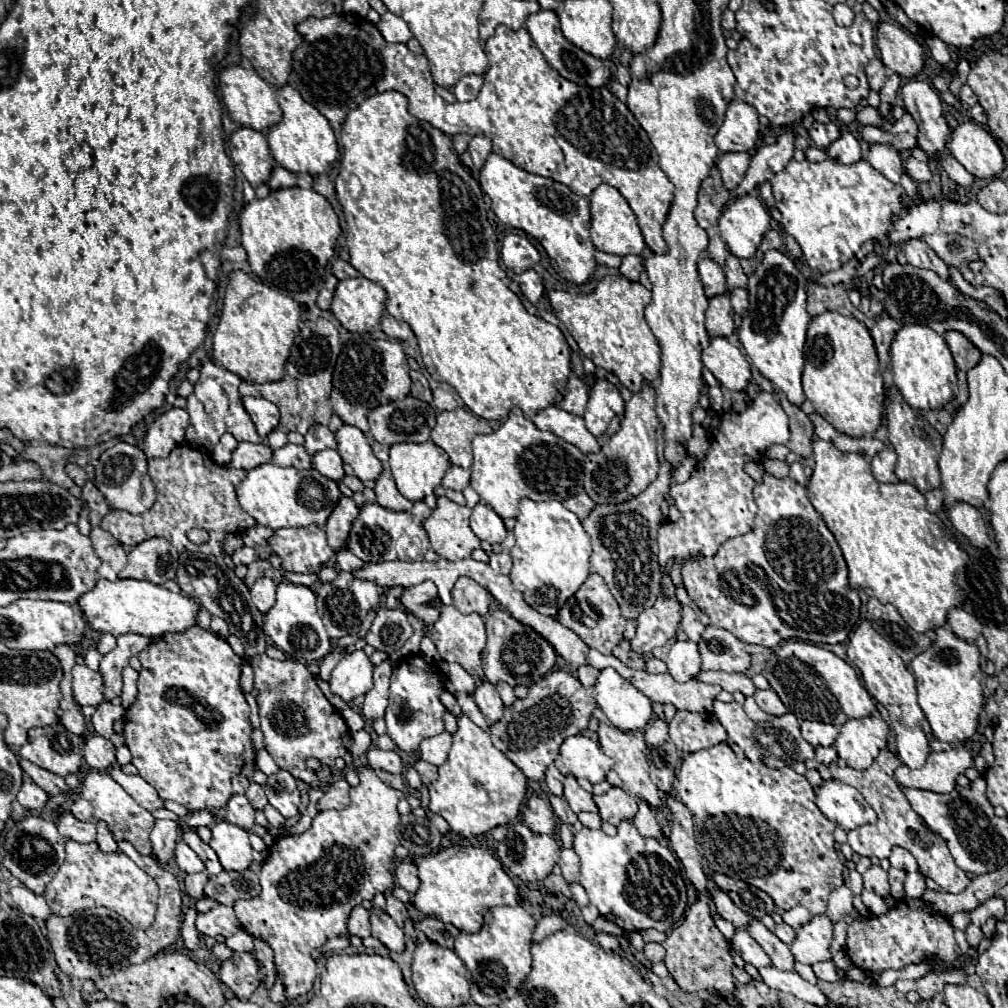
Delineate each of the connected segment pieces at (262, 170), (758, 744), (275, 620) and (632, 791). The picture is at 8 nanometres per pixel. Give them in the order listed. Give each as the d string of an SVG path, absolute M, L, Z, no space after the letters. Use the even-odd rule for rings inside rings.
M239 127L231 135L229 151L231 159L253 187L269 181L275 159L271 157L267 139L261 131L255 131L251 127Z
M715 701L713 707L715 707L715 717L725 727L729 739L733 743L737 743L751 761L763 761L771 769L781 769L785 765L793 765L795 761L813 759L813 747L801 737L799 721L793 713L787 713L783 717L775 717L773 727L765 727L765 725L759 725L759 723L751 721L747 717L747 713L743 711L743 707L735 701L733 703Z
M279 583L277 585L277 603L265 615L265 619L267 619L265 621L267 635L293 661L315 663L315 661L321 661L331 651L331 639L315 609L315 593L309 587L293 585L293 583Z
M599 723L597 735L599 735L599 745L601 745L603 753L609 755L615 761L613 769L621 777L623 789L631 797L635 797L637 801L647 801L651 805L651 809L661 809L663 803L661 803L661 797L659 797L659 789L653 785L653 781L649 777L649 763L647 763L647 757L643 753L643 749L647 748L643 735L633 733L633 731L621 731L621 729L617 729L609 723Z

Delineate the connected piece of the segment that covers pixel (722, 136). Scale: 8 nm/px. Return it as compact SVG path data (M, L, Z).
M733 99L727 107L725 121L715 135L715 145L721 153L729 151L753 151L759 137L759 115L755 107Z

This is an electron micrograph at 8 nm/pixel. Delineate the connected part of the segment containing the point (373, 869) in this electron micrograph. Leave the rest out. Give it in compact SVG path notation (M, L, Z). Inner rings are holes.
M365 765L359 767L361 783L351 787L351 803L339 811L319 811L313 819L313 825L301 835L281 835L269 849L269 855L261 867L261 893L249 901L235 903L235 915L241 921L241 927L271 945L275 951L277 973L283 975L287 999L295 999L313 989L317 977L317 965L311 957L327 939L339 937L347 931L347 917L355 905L361 905L363 899L373 899L375 893L393 889L393 861L397 839L397 801L403 797L401 791L387 787L375 771Z

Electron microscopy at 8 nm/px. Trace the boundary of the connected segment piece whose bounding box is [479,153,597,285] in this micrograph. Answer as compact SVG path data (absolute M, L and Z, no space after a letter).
M491 153L481 167L479 183L481 189L491 197L493 211L499 221L509 227L523 229L529 237L537 239L545 247L553 269L563 279L581 285L593 275L597 263L589 237L591 215L587 197L575 195L569 187L553 179L527 173L497 153Z

